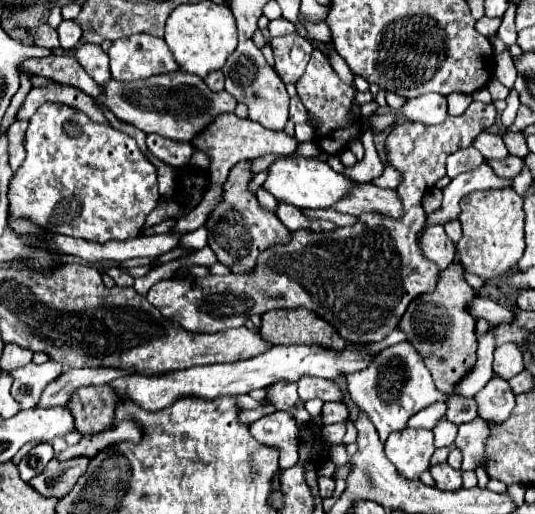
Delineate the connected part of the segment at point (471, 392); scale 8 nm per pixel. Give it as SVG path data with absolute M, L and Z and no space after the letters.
M484 333L478 339L478 359L474 367L464 375L460 383L454 387L454 395L460 397L474 397L494 375L492 371L492 353L494 353L494 337L490 333Z

